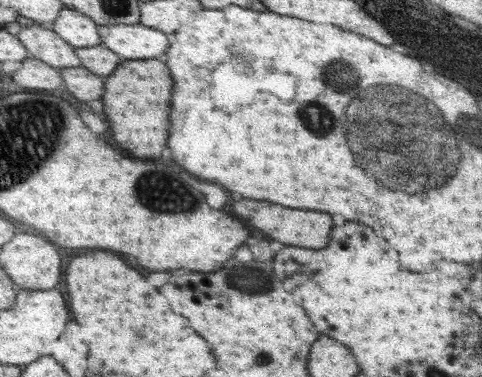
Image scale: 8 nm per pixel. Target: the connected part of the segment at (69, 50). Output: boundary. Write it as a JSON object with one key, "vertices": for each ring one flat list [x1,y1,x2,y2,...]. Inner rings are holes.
{"vertices":[[37,24,23,27,17,37,24,42,30,57,44,61,48,65,60,69,82,65,76,49,49,27,43,28]]}

